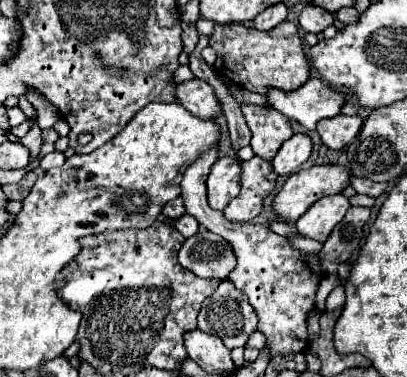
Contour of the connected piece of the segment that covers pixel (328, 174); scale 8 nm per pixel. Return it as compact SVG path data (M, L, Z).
M311 166L287 178L273 200L273 208L285 222L297 222L307 208L323 196L339 194L349 186L351 172L343 166Z

